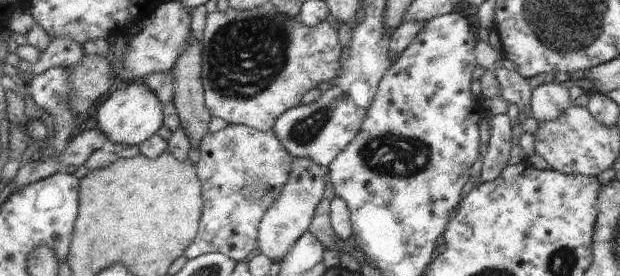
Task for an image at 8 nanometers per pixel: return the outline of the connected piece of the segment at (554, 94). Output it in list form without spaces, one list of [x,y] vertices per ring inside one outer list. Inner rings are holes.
[[[558,81],[541,84],[531,93],[531,115],[538,123],[548,123],[558,119],[571,103],[568,89]]]

